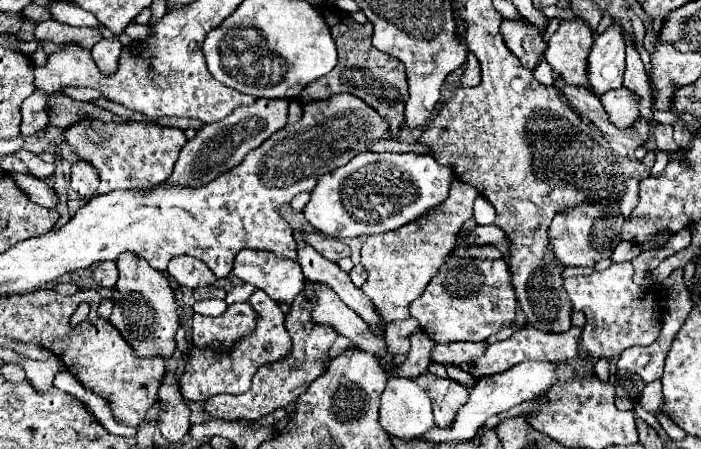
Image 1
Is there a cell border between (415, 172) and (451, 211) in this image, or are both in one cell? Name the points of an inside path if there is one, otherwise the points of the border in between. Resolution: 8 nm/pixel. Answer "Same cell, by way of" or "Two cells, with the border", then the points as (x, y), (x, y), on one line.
Two cells, with the border (409, 224), (420, 220), (420, 218), (423, 218), (439, 207), (439, 205), (444, 204), (449, 196), (450, 186), (455, 177)

